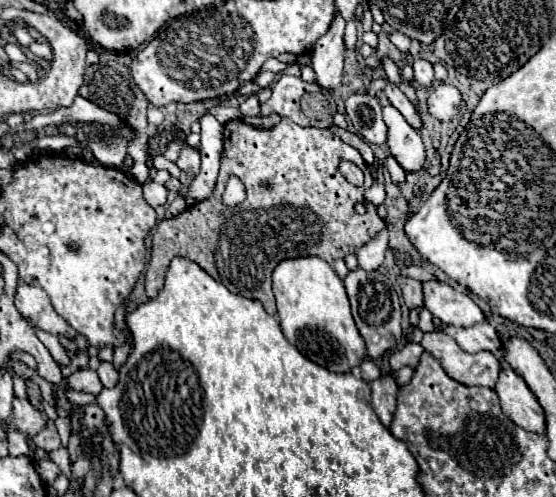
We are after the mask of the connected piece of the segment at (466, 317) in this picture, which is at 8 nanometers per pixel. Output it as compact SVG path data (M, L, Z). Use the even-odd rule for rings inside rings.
M434 278L422 282L424 308L438 316L444 324L454 326L472 326L484 322L482 310L472 302L470 296L456 292L446 282Z

